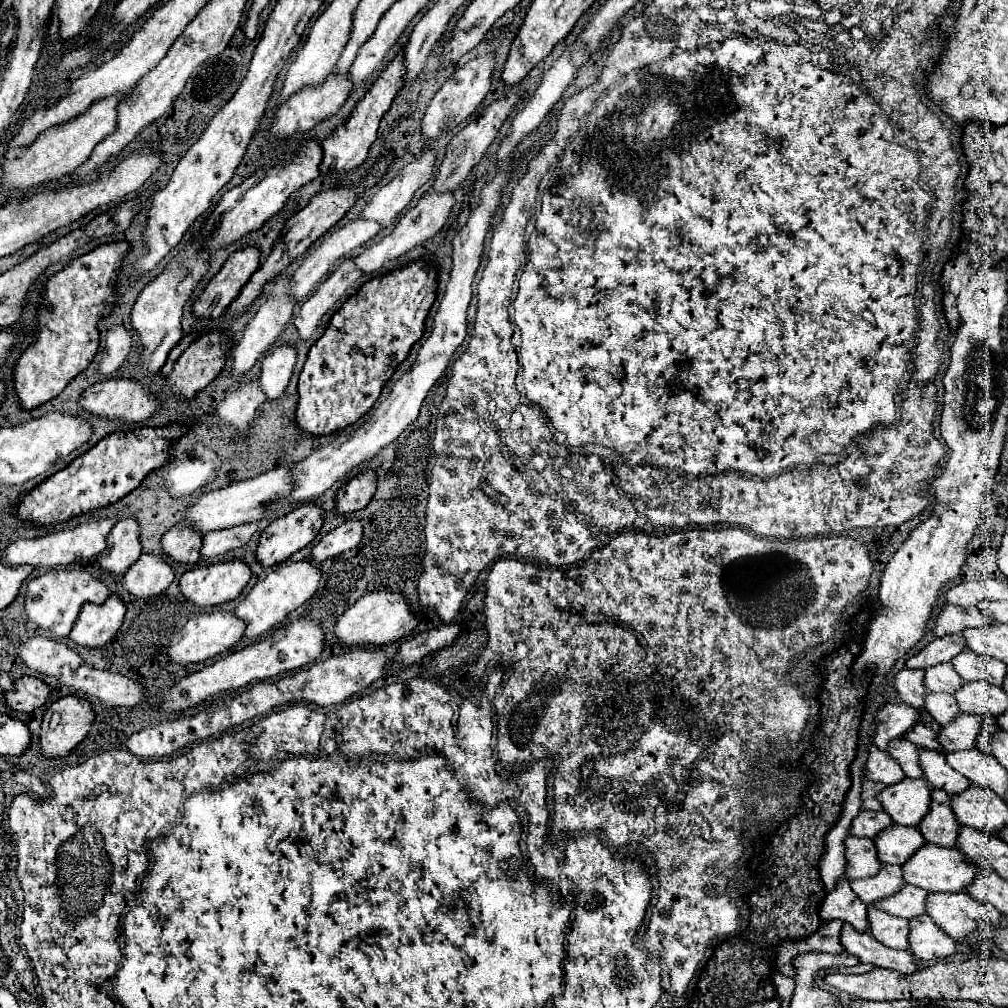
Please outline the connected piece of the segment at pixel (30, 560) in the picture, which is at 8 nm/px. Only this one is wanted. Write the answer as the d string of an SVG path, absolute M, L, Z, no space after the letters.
M106 517L106 519L100 519L100 521L86 521L86 523L80 523L78 527L74 529L64 529L64 531L54 531L54 533L48 533L44 537L34 537L34 539L20 539L20 541L14 541L12 545L8 545L4 549L4 563L6 565L32 565L32 567L66 567L74 561L80 561L80 559L92 559L96 557L100 551L106 549L106 537L108 533L112 531L114 527L114 517Z

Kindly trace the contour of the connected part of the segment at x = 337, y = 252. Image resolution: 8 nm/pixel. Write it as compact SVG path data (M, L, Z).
M354 219L354 221L346 223L346 225L342 225L340 229L336 229L330 237L326 237L326 239L318 245L318 249L316 249L314 253L310 253L310 255L302 261L302 265L300 265L298 271L294 273L294 285L292 285L290 293L296 297L296 301L300 301L302 297L306 297L306 295L322 281L322 277L326 277L326 273L332 269L332 265L334 265L338 259L350 255L354 249L362 247L366 241L370 241L372 237L376 237L376 235L380 233L380 229L382 229L382 225L376 225L376 221Z

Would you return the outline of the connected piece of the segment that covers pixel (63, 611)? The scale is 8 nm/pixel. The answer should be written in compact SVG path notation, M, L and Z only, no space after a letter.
M50 569L46 575L40 575L28 583L26 615L38 627L50 629L56 637L68 637L82 605L88 601L102 603L108 595L108 585L100 577L92 575L88 569Z

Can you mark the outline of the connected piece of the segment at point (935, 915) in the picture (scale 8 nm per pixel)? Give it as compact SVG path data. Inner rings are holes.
M966 891L930 893L926 899L926 911L954 941L964 939L968 933L984 925L1000 925L1000 913L988 903L978 903Z

